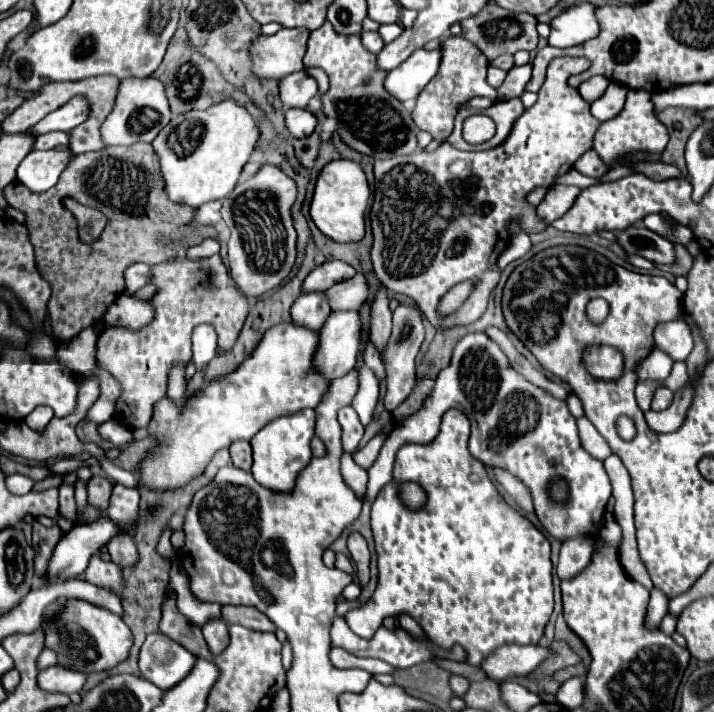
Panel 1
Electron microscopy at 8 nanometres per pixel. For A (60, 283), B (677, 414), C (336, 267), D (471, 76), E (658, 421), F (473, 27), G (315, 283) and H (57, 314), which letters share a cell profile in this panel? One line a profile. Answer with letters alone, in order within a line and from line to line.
A H
B E
C G
D
F

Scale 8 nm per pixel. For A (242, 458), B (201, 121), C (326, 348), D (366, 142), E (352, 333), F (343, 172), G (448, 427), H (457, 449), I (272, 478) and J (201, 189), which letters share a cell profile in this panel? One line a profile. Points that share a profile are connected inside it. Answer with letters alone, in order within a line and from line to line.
A
B J
C E
D
F
G H
I

